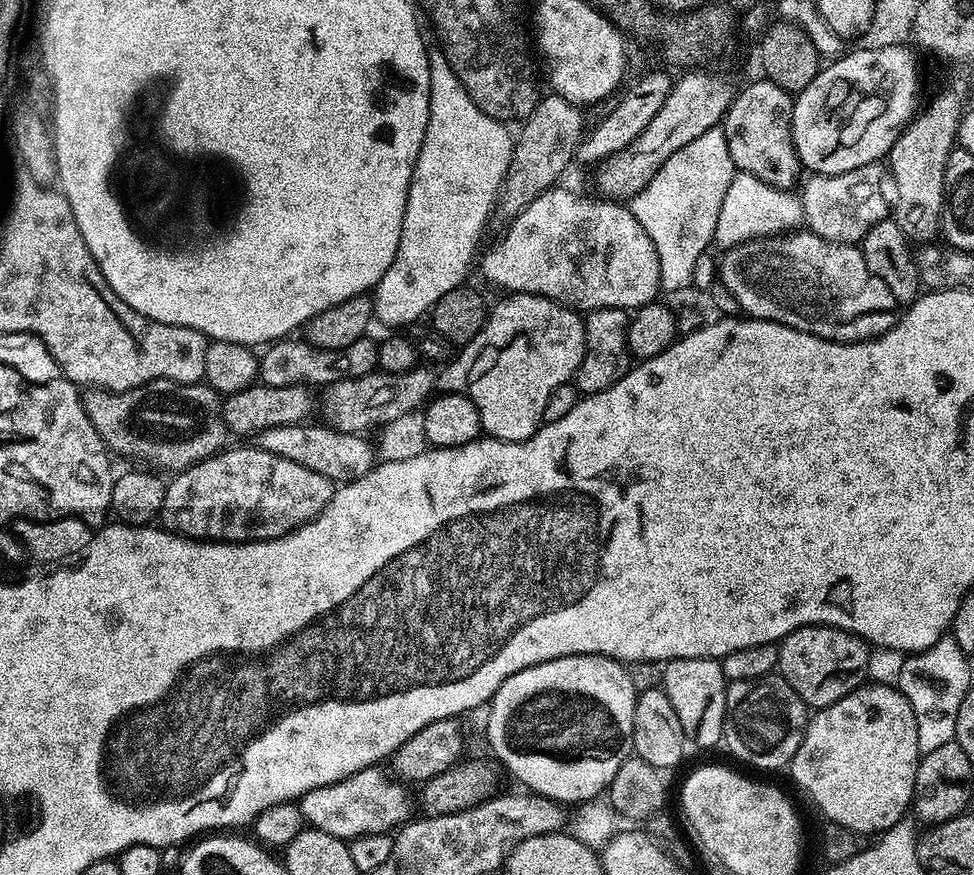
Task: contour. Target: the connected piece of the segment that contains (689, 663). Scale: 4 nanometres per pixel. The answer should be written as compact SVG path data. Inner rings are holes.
M703 656L702 658L678 658L669 660L664 665L662 687L666 698L670 698L670 706L674 706L674 714L678 714L678 722L682 722L682 730L689 741L692 740L700 748L712 748L724 739L724 715L726 714L726 690L729 681L724 678L720 660Z

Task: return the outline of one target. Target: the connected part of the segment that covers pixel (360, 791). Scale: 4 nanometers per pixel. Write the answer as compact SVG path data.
M379 767L367 768L344 780L318 786L301 795L298 807L303 823L345 842L353 840L355 836L391 833L397 826L403 825L410 816L408 800L399 788L401 785L387 784L380 771Z

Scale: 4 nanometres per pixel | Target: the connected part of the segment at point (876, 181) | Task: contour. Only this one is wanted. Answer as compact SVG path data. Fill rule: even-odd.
M877 162L858 166L858 170L846 170L833 176L807 177L800 204L804 207L804 224L807 231L828 239L830 242L859 245L865 234L878 221L885 219L890 212L890 204L884 201L880 187L886 184L886 168Z

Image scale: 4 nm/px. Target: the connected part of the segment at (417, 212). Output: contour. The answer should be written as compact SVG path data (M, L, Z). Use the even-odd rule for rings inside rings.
M434 48L429 51L428 61L430 62L431 84L430 84L430 118L426 122L426 134L422 138L422 150L418 150L418 162L414 166L414 174L410 182L410 190L406 198L406 214L402 218L402 238L398 242L398 254L394 262L390 262L390 270L382 274L382 278L377 282L374 289L374 316L377 321L380 320L388 327L388 330L398 330L402 324L412 324L419 316L427 317L432 311L432 307L450 290L461 287L468 276L468 267L473 267L477 259L478 251L476 247L480 244L480 235L484 232L484 227L488 224L488 215L491 214L492 208L497 207L498 201L502 196L504 179L508 174L508 167L512 161L512 149L514 147L513 133L508 133L509 125L501 122L486 114L469 96L469 92L462 86L461 80L457 77L455 70L450 66L449 60L443 49Z

